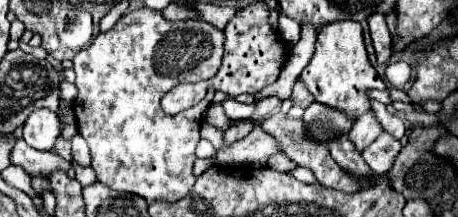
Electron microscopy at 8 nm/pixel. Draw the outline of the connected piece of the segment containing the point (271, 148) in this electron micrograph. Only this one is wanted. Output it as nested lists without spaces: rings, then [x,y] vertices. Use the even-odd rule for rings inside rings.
[[[258,123],[254,125],[254,129],[240,139],[238,143],[234,143],[234,147],[230,147],[230,151],[218,151],[214,161],[208,159],[196,159],[194,163],[194,175],[202,175],[208,167],[264,167],[268,157],[272,157],[274,153],[280,153],[280,147],[276,143],[276,139],[272,135],[268,135]]]

